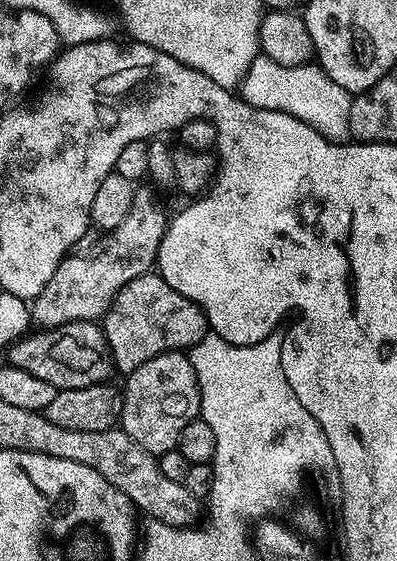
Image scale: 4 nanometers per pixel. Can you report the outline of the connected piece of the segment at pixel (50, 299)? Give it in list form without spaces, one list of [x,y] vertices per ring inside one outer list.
[[[154,185],[135,186],[132,208],[128,215],[103,242],[96,254],[68,256],[60,262],[49,284],[33,299],[33,322],[36,327],[64,326],[70,322],[93,322],[102,319],[111,301],[137,276],[148,273],[156,265],[161,240],[169,232],[167,214],[159,203]]]

